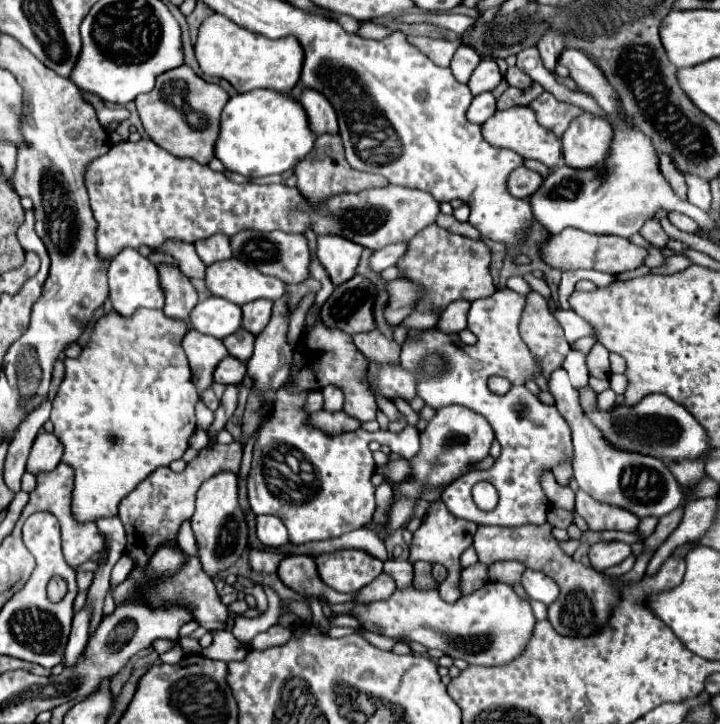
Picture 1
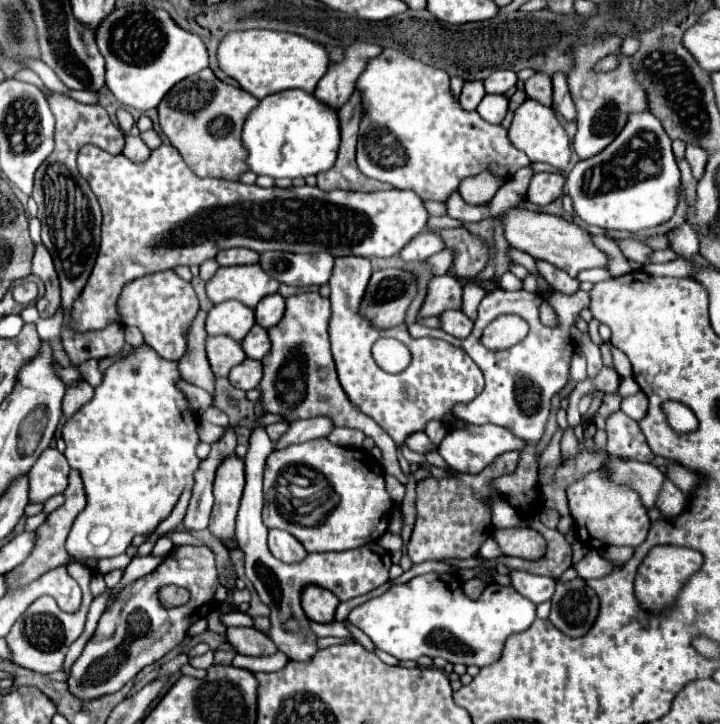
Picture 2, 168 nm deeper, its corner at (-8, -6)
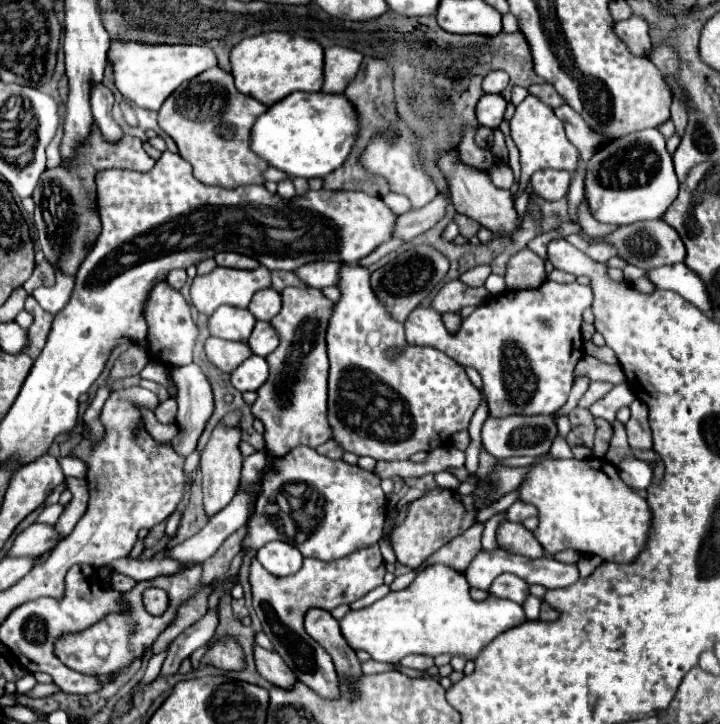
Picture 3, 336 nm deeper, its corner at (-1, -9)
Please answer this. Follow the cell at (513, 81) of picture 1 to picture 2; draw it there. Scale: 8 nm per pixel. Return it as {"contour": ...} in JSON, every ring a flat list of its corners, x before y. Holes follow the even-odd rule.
{"contour":[[535,73,527,83,525,83,525,93,529,99,537,99,543,105,551,105,553,97,553,83,549,75]]}

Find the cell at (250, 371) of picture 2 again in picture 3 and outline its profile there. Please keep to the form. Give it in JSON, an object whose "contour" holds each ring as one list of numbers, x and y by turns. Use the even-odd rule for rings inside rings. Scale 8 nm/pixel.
{"contour":[[250,356,236,368,236,372,230,374,230,382,236,390,248,392,248,390,258,390,268,378,268,364,260,356]]}

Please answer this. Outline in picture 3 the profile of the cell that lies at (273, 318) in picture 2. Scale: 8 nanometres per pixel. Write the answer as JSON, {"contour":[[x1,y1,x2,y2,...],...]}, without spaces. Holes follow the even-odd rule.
{"contour":[[266,288,266,290,260,290,252,296,252,302,248,306,248,310,252,312,252,316,256,320,262,320,262,322,270,322,282,308,282,300,280,300,280,294,272,288]]}

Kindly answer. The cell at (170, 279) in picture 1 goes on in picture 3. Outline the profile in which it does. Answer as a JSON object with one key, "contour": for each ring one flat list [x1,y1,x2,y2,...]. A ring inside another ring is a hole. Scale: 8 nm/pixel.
{"contour":[[188,364,188,366,176,366,172,368,172,380,178,388,178,416,176,416,176,422,180,426,180,434,172,440,172,446,178,454,182,456,188,456,194,448,196,448,196,442,208,422,208,418,212,416,212,410,214,410,214,398,212,398,212,388,204,376,204,372,200,370,200,366,196,364]]}

